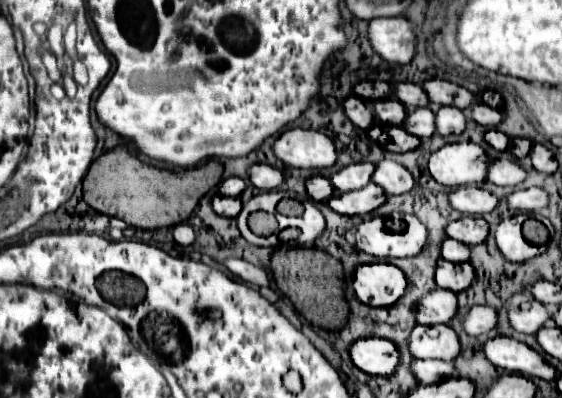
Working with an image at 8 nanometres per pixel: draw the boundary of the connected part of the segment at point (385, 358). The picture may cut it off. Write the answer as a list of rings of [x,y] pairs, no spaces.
[[[358,338],[348,346],[350,360],[366,374],[388,376],[398,364],[398,350],[384,338]]]

